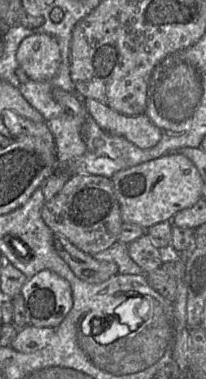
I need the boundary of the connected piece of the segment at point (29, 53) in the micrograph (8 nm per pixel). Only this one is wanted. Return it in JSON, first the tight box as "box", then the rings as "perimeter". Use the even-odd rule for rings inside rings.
{"box":[16,33,61,81],"perimeter":[[[46,33],[24,38],[18,47],[16,58],[27,77],[34,81],[53,78],[61,62],[57,40]]]}

